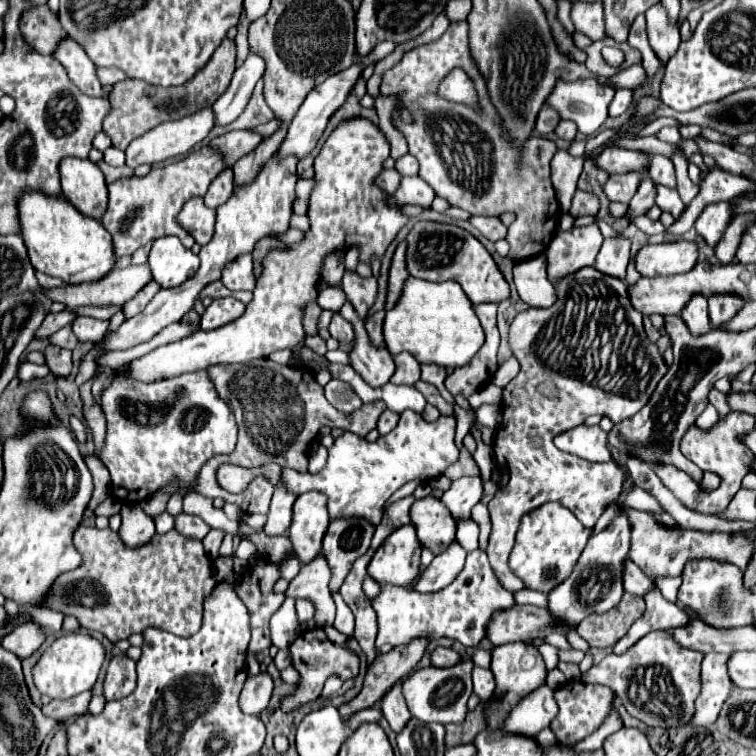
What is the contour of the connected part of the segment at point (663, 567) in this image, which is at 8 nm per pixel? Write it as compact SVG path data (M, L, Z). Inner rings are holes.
M625 509L629 515L629 521L633 523L633 535L631 535L631 559L649 575L649 579L657 575L681 575L685 565L693 559L715 559L723 563L733 563L739 569L747 569L753 553L755 553L755 541L745 537L743 533L703 533L693 529L669 529L661 527L649 513Z

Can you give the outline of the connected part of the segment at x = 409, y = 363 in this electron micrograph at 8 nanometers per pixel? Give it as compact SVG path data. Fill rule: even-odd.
M399 353L393 359L395 359L397 369L395 369L393 377L391 377L391 383L395 383L395 385L415 385L421 379L419 361L413 359L413 355Z

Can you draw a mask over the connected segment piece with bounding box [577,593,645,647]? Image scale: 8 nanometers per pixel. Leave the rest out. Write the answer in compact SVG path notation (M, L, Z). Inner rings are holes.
M625 593L621 603L607 613L593 613L577 625L577 633L591 645L591 647L613 647L631 627L645 613L645 601L637 595Z

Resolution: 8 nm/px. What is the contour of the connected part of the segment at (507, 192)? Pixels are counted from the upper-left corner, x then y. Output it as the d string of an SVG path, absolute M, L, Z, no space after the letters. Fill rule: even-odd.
M465 21L451 23L441 39L405 53L405 57L395 67L391 67L383 73L379 91L383 97L397 99L397 105L391 113L393 127L405 135L409 153L419 161L419 177L423 177L437 195L449 199L449 203L453 207L461 207L473 215L501 215L503 211L513 211L517 215L517 219L509 225L509 233L507 233L507 243L511 245L509 259L513 259L513 261L529 259L529 257L535 257L545 251L545 247L549 245L549 241L557 229L559 203L557 203L557 197L555 197L555 191L551 185L551 159L557 153L557 145L545 137L529 137L523 145L521 159L515 163L515 159L517 159L515 147L505 139L501 119L497 119L497 111L489 103L485 79L481 77L481 73L477 71L477 67L469 55L467 31L469 31L469 27ZM457 67L463 69L467 73L467 77L473 81L475 91L477 91L479 109L475 109L471 105L451 103L437 95L439 83L449 75L451 69L457 69ZM401 109L407 109L411 113L411 117L413 117L411 123L405 123L401 119Z

